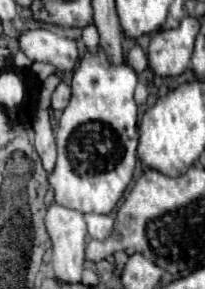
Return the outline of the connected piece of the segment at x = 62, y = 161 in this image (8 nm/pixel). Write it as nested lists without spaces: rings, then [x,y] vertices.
[[[99,50],[97,54],[85,52],[79,66],[75,68],[73,82],[71,82],[71,100],[63,110],[63,126],[59,120],[57,138],[57,166],[53,174],[49,174],[51,188],[55,190],[55,202],[61,206],[69,206],[73,210],[95,212],[95,214],[109,214],[125,188],[133,178],[133,168],[137,164],[137,104],[133,100],[133,92],[137,86],[137,76],[133,68],[127,64],[113,66],[107,62],[105,52]]]

